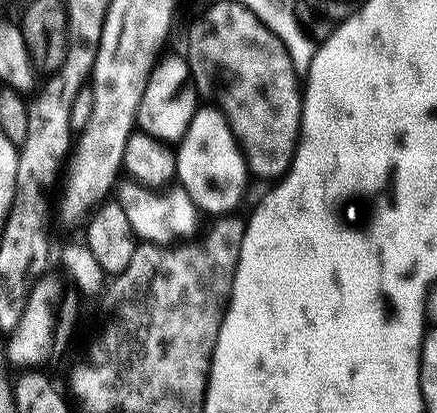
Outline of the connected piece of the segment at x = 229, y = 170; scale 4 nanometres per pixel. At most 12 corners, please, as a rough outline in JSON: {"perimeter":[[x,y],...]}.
{"perimeter":[[200,107],[176,181],[203,214],[230,215],[248,170],[221,108]]}

